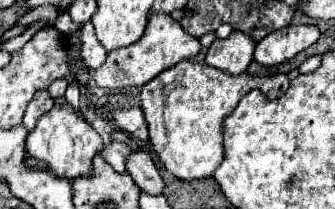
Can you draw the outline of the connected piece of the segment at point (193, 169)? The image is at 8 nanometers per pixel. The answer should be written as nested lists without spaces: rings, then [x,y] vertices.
[[[181,61],[151,79],[141,91],[141,109],[149,125],[149,141],[159,161],[183,181],[211,177],[223,161],[223,119],[237,107],[239,99],[251,89],[259,89],[269,99],[279,99],[289,87],[287,75],[257,77],[229,75],[203,61]]]

